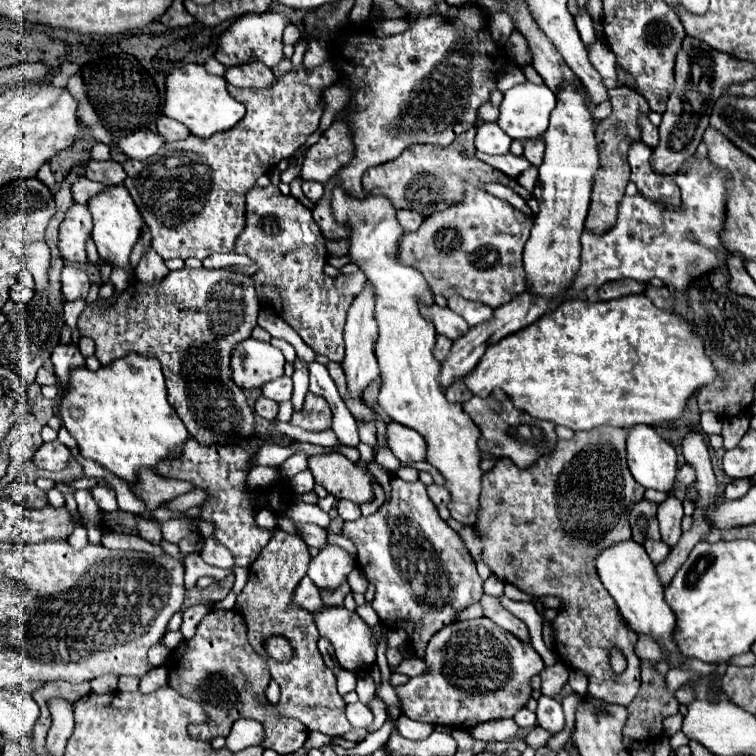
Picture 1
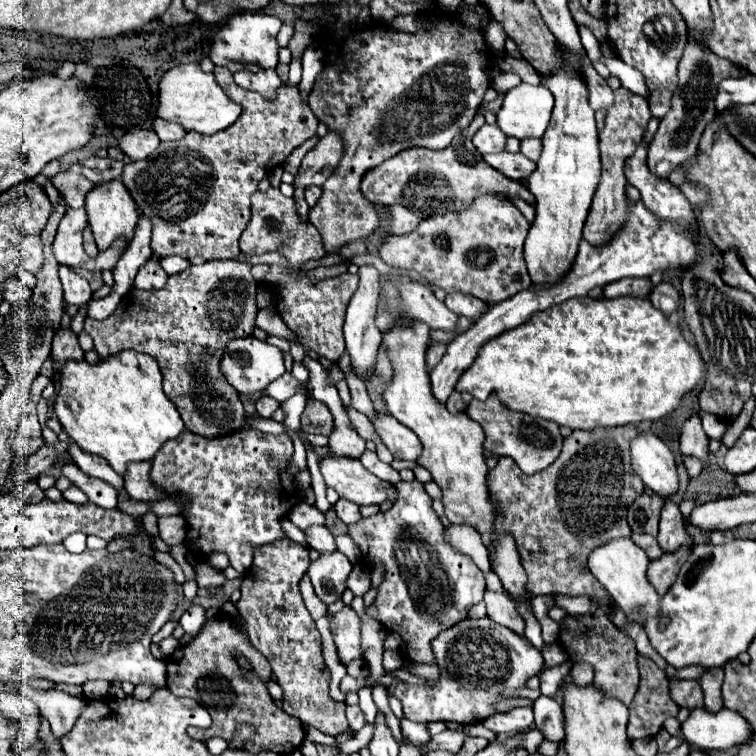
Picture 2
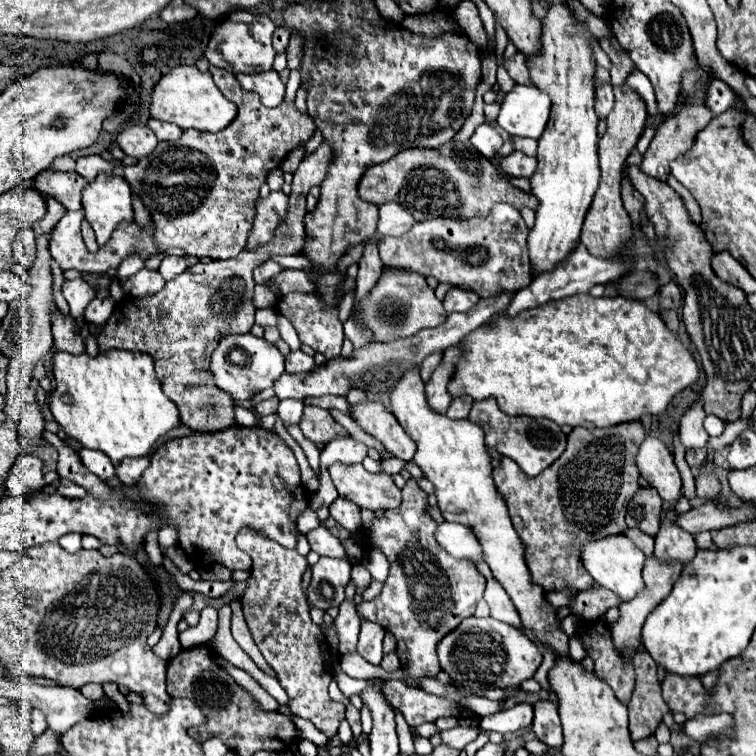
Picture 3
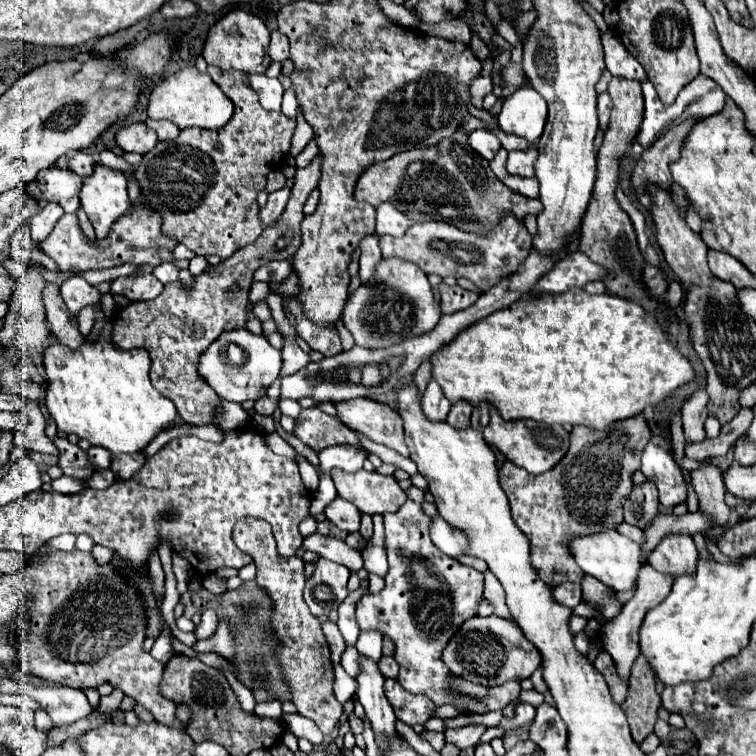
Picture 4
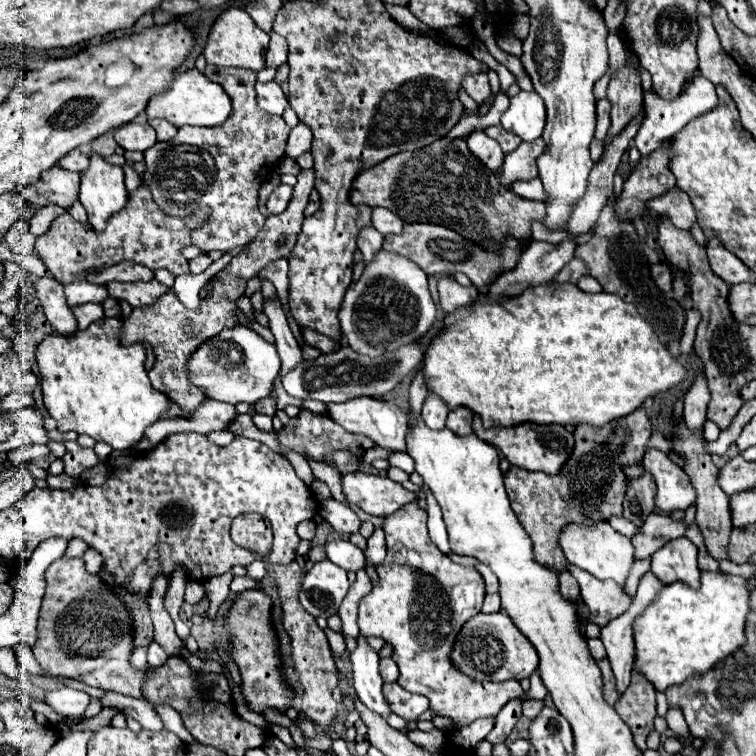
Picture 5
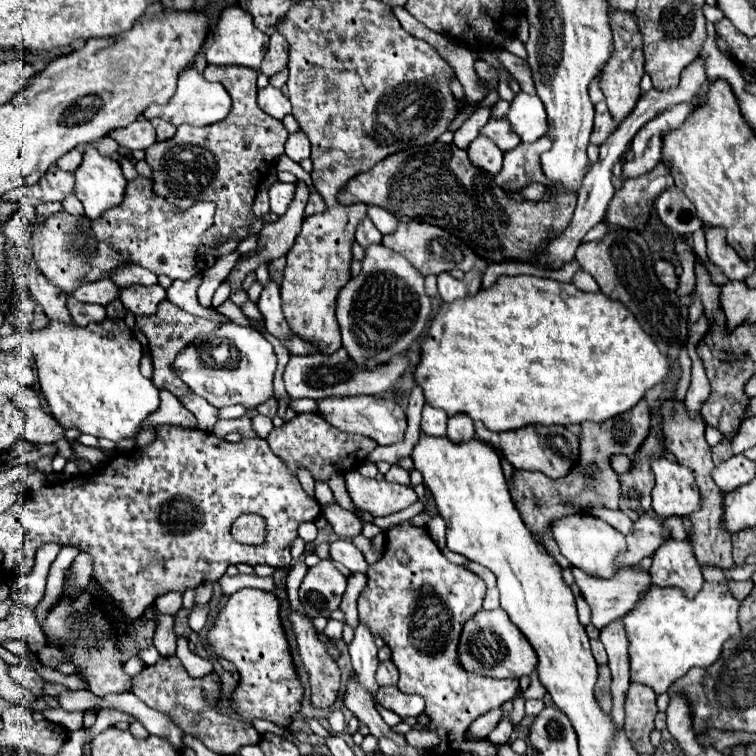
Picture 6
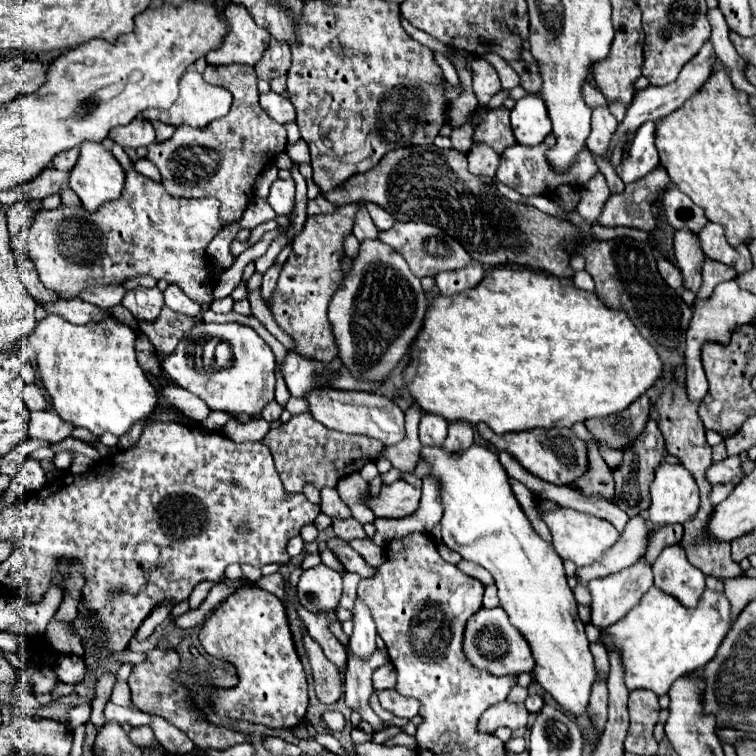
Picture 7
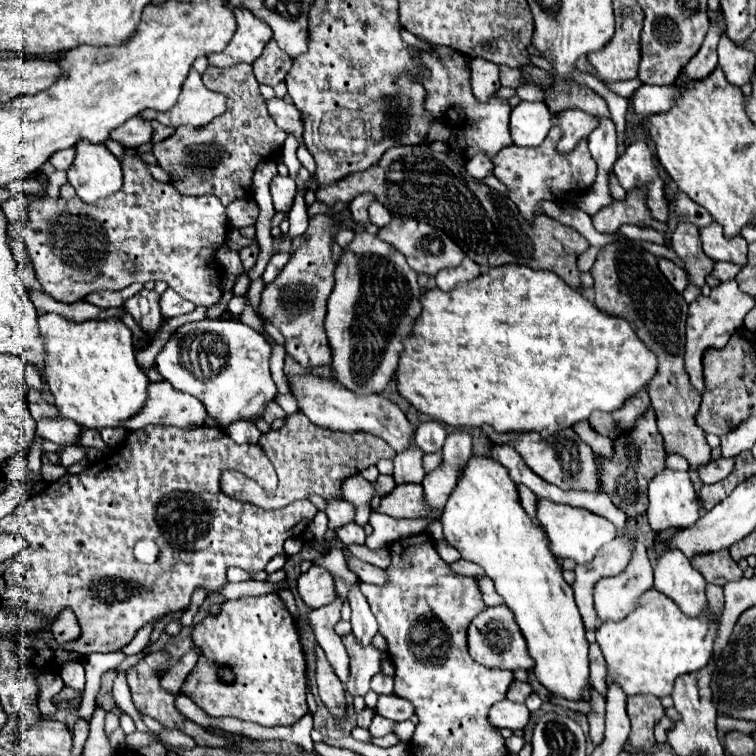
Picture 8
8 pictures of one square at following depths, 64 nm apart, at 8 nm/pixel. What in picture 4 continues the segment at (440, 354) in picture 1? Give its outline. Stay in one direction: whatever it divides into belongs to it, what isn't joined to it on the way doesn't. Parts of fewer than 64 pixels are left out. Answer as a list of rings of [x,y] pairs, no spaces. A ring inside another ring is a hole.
[[[424,362],[424,364],[420,364],[420,368],[416,370],[414,380],[412,380],[412,384],[416,386],[416,390],[418,390],[420,396],[424,394],[424,390],[426,390],[426,386],[428,386],[430,380],[432,380],[432,374],[430,374],[430,362]]]

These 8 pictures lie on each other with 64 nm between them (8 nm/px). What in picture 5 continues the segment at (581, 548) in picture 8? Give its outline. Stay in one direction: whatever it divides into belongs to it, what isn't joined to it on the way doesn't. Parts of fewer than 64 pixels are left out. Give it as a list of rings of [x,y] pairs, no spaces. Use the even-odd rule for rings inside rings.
[[[570,522],[560,532],[558,540],[568,562],[590,572],[598,580],[614,580],[616,584],[626,584],[628,572],[634,562],[634,548],[632,548],[632,542],[626,536],[618,534],[608,522],[598,522],[594,526]]]

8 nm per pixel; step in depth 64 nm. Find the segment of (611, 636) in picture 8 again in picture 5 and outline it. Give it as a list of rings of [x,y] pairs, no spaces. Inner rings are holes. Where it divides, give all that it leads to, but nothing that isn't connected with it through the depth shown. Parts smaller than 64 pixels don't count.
[[[702,572],[700,590],[692,590],[680,582],[664,586],[632,622],[636,672],[640,672],[658,692],[684,682],[696,672],[708,672],[746,642],[744,626],[752,590],[754,588],[748,588],[748,580],[740,576],[716,572]]]

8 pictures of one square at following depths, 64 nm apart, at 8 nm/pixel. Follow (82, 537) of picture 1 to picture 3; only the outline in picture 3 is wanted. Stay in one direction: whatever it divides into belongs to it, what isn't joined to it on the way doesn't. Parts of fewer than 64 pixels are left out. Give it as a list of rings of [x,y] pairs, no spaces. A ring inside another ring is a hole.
[[[68,533],[58,540],[58,544],[60,544],[66,552],[78,552],[78,550],[82,549],[81,540],[82,536],[80,534]]]

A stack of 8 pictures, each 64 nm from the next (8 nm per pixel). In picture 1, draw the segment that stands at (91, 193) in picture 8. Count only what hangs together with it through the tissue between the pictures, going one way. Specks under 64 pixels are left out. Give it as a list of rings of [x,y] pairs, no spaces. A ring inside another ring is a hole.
[[[122,184],[106,186],[102,192],[92,196],[92,200],[88,200],[88,210],[94,220],[92,238],[96,242],[100,258],[108,260],[112,266],[128,268],[128,256],[130,256],[130,252],[140,236],[140,230],[144,226],[144,220],[138,212],[136,204],[132,202],[132,196],[128,196],[128,190]]]

